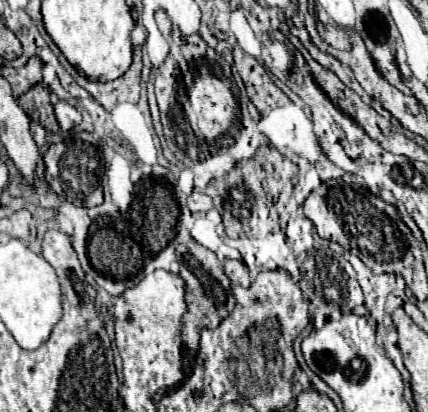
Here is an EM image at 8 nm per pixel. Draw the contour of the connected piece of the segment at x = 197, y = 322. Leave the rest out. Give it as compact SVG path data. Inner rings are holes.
M189 241L185 245L177 247L177 259L181 265L179 275L185 281L185 301L187 301L187 313L183 315L183 343L191 349L197 351L199 347L199 333L201 329L213 329L219 325L235 307L235 299L231 297L231 287L229 287L229 277L223 273L223 265L217 259L217 255L197 241Z

